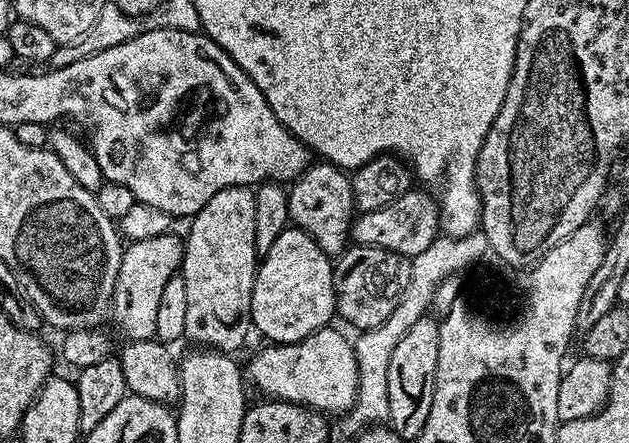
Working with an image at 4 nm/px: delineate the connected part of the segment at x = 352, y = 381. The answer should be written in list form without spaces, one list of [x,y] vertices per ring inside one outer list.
[[[324,328],[313,332],[300,342],[284,342],[282,344],[264,345],[264,350],[252,360],[249,368],[256,386],[275,400],[295,402],[299,406],[307,406],[310,410],[317,410],[324,416],[342,416],[355,407],[358,390],[358,368],[355,359],[355,348],[352,339],[346,338],[339,330]]]

